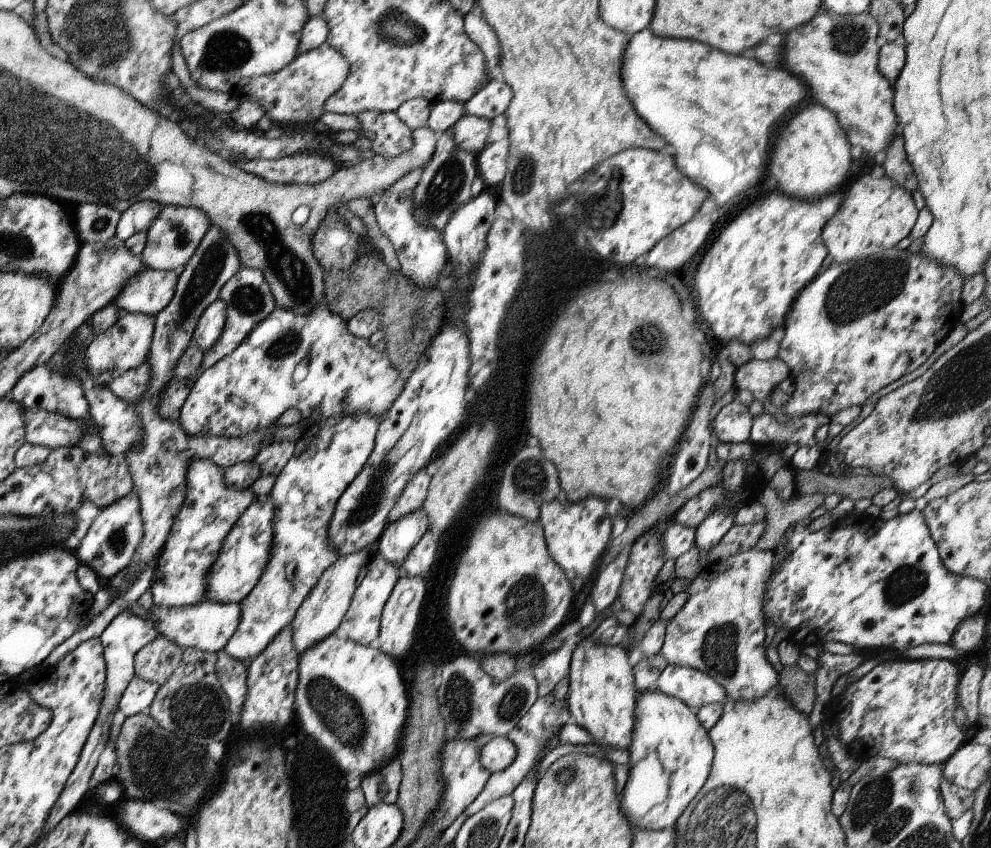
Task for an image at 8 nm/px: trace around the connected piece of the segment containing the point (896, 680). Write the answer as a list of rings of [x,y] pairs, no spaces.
[[[894,659],[890,662],[880,663],[874,667],[868,674],[858,681],[854,681],[852,685],[847,687],[843,692],[846,696],[846,701],[842,699],[840,703],[831,703],[831,709],[837,708],[839,714],[843,714],[843,720],[840,723],[840,738],[844,746],[852,744],[852,748],[860,748],[860,752],[864,752],[864,756],[875,757],[881,756],[885,759],[896,761],[899,764],[906,764],[909,762],[919,762],[928,764],[943,765],[961,746],[967,741],[967,734],[961,730],[955,721],[954,713],[955,706],[959,704],[957,688],[960,681],[960,672],[954,666],[954,663],[948,659],[930,659],[930,660],[910,660],[910,659]]]

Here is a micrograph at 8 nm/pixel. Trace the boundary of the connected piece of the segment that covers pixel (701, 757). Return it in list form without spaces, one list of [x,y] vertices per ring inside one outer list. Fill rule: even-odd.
[[[658,689],[638,693],[635,706],[635,725],[632,727],[629,752],[629,777],[626,794],[622,794],[621,813],[629,820],[632,830],[662,830],[672,828],[688,803],[704,786],[711,771],[714,747],[708,731],[698,720],[696,710],[685,702],[665,695]],[[656,782],[662,782],[666,798],[652,806],[646,814],[630,814],[630,796],[652,796]]]

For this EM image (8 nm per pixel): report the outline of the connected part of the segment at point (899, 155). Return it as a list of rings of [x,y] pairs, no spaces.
[[[901,132],[887,148],[881,159],[879,171],[888,175],[896,184],[906,188],[912,194],[917,188],[917,178],[913,166],[907,159],[905,140],[901,136]]]

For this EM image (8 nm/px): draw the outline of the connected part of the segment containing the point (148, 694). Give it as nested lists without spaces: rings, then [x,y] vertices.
[[[136,676],[132,677],[127,685],[128,688],[122,695],[119,710],[128,718],[141,713],[144,708],[152,704],[159,686]]]

